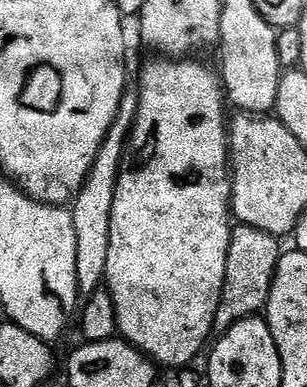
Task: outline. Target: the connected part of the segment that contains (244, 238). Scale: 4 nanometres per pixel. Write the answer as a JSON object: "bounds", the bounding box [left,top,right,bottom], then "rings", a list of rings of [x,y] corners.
{"bounds":[214,224,284,334],"rings":[[[239,224],[231,232],[222,298],[214,316],[215,334],[227,333],[236,323],[261,314],[265,310],[276,275],[276,267],[284,252],[283,246],[278,245],[281,245],[279,238],[260,231],[256,227]]]}

